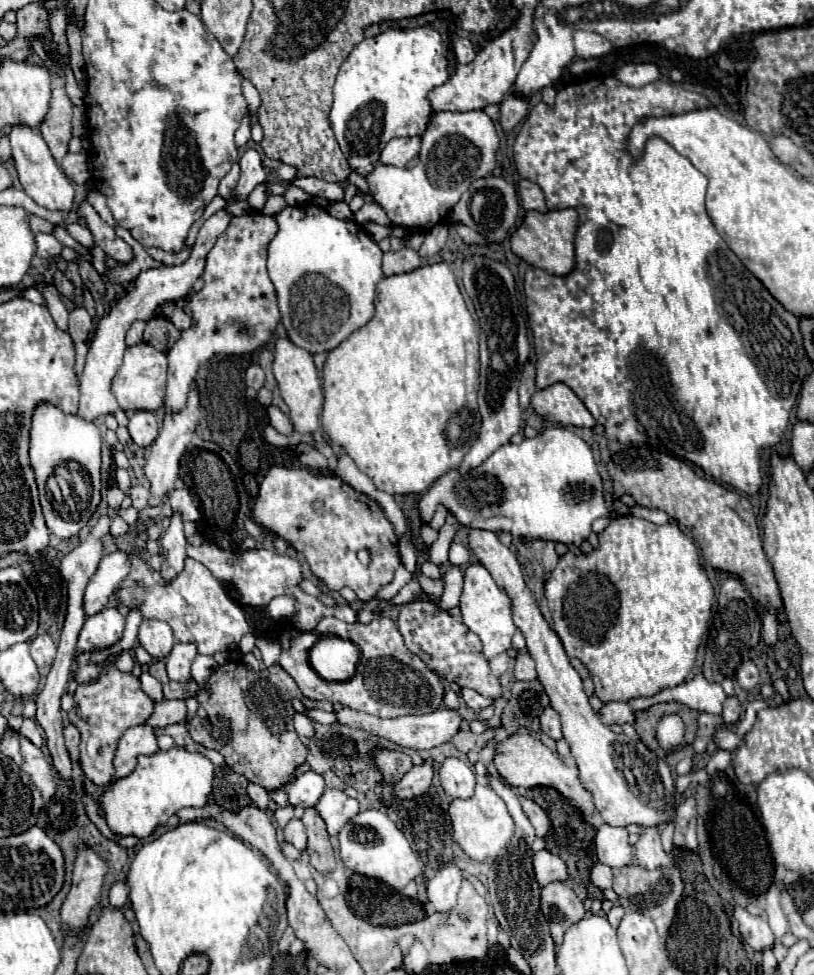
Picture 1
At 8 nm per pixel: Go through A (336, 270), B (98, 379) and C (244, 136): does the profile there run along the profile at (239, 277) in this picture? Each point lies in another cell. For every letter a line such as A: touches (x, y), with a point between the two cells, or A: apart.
A: touches (268, 272)
B: touches (213, 245)
C: apart

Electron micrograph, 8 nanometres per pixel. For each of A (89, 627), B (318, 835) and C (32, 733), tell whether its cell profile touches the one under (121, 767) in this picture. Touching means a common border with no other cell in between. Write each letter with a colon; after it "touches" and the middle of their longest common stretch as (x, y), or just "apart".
A: apart
B: apart
C: apart

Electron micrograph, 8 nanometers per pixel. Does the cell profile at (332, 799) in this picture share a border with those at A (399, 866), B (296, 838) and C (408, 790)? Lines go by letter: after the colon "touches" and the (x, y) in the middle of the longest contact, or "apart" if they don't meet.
A: touches (347, 821)
B: apart
C: apart

